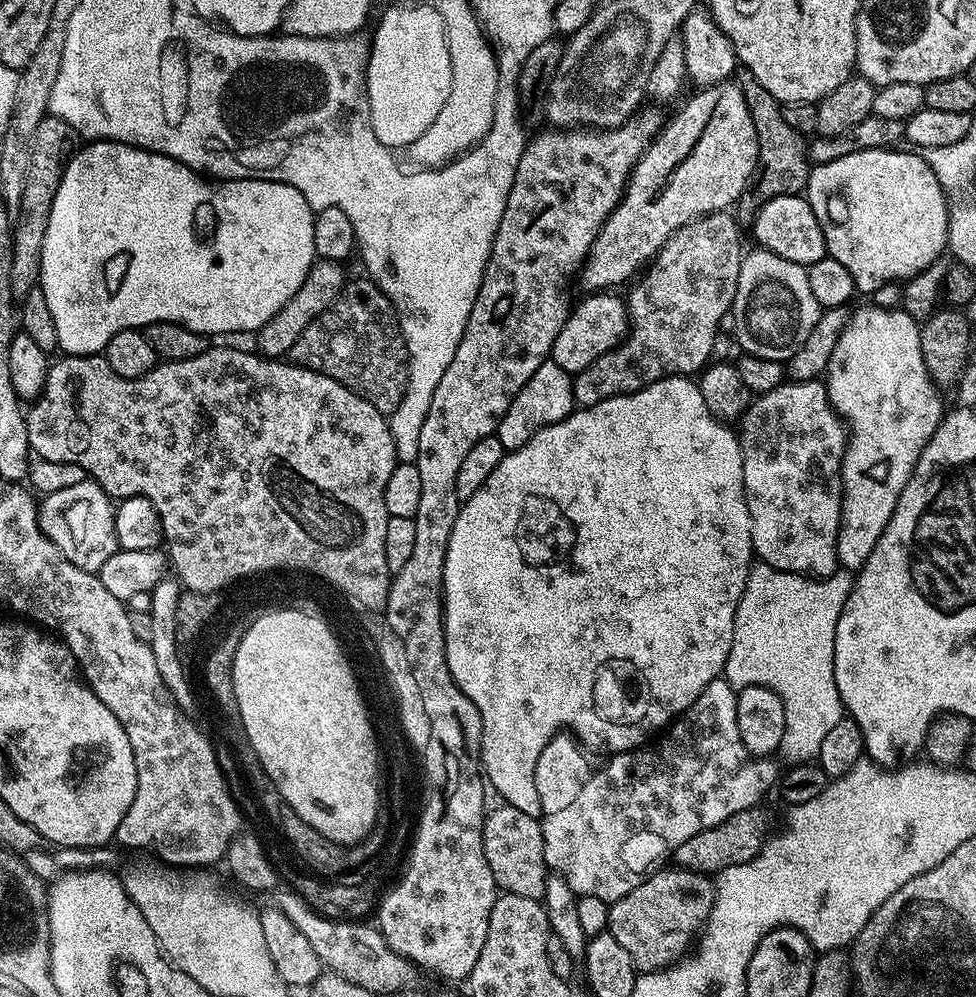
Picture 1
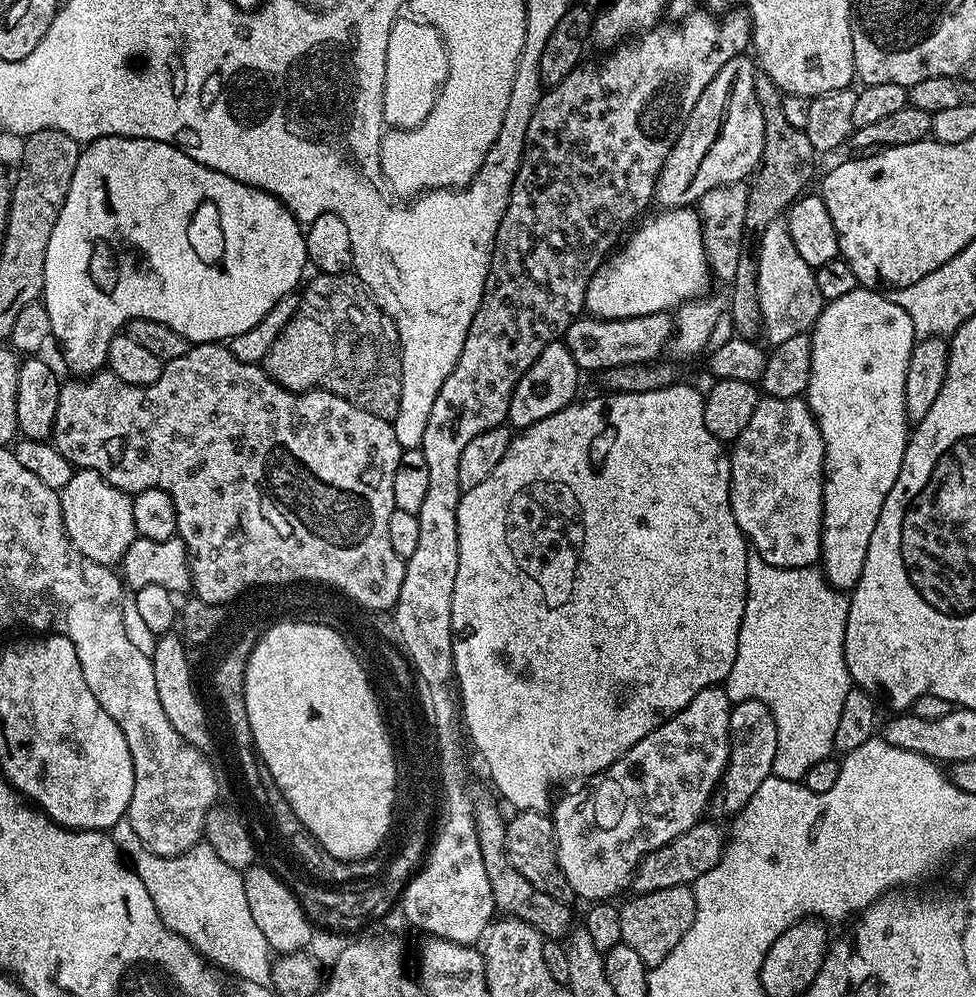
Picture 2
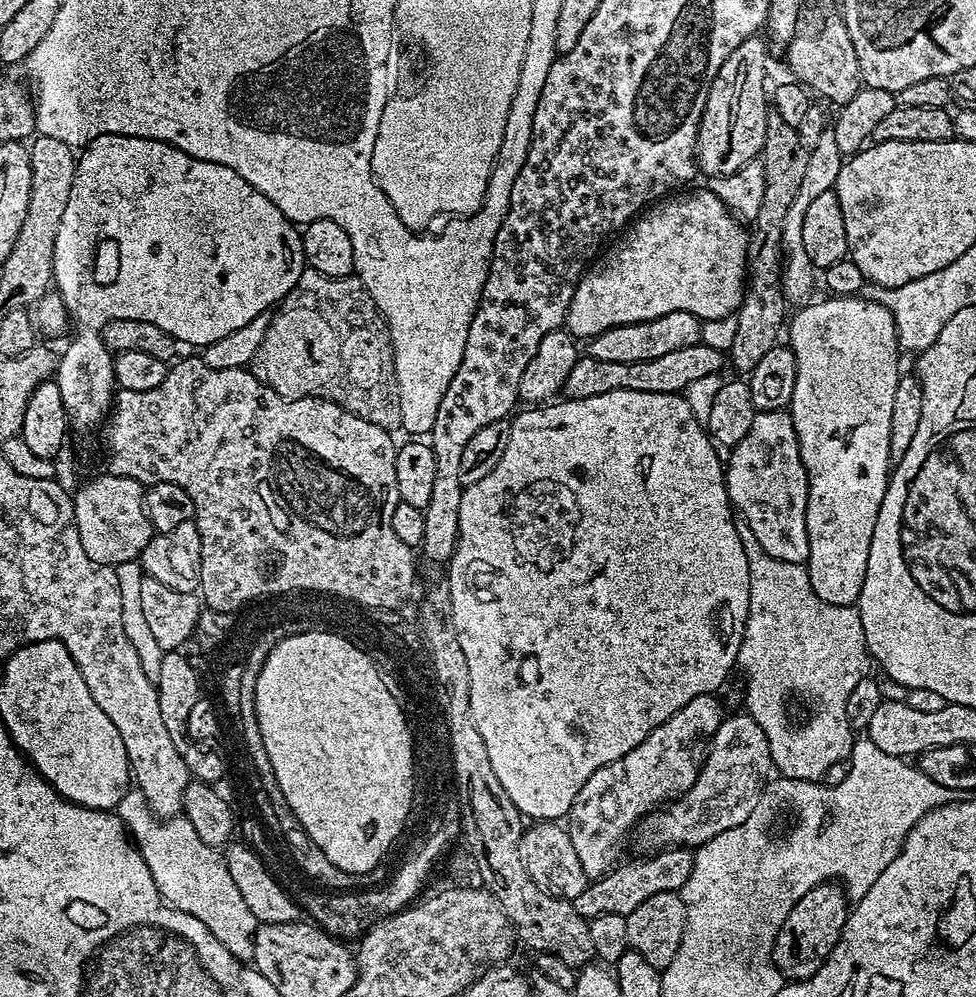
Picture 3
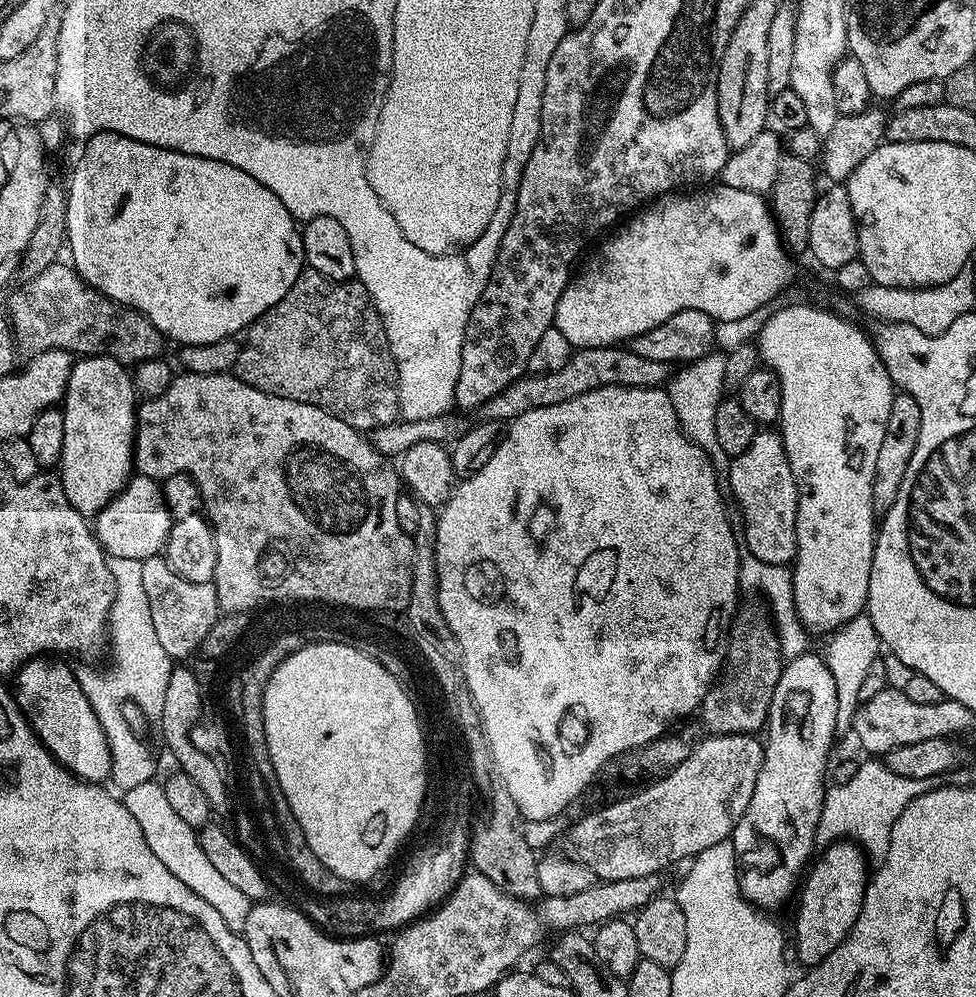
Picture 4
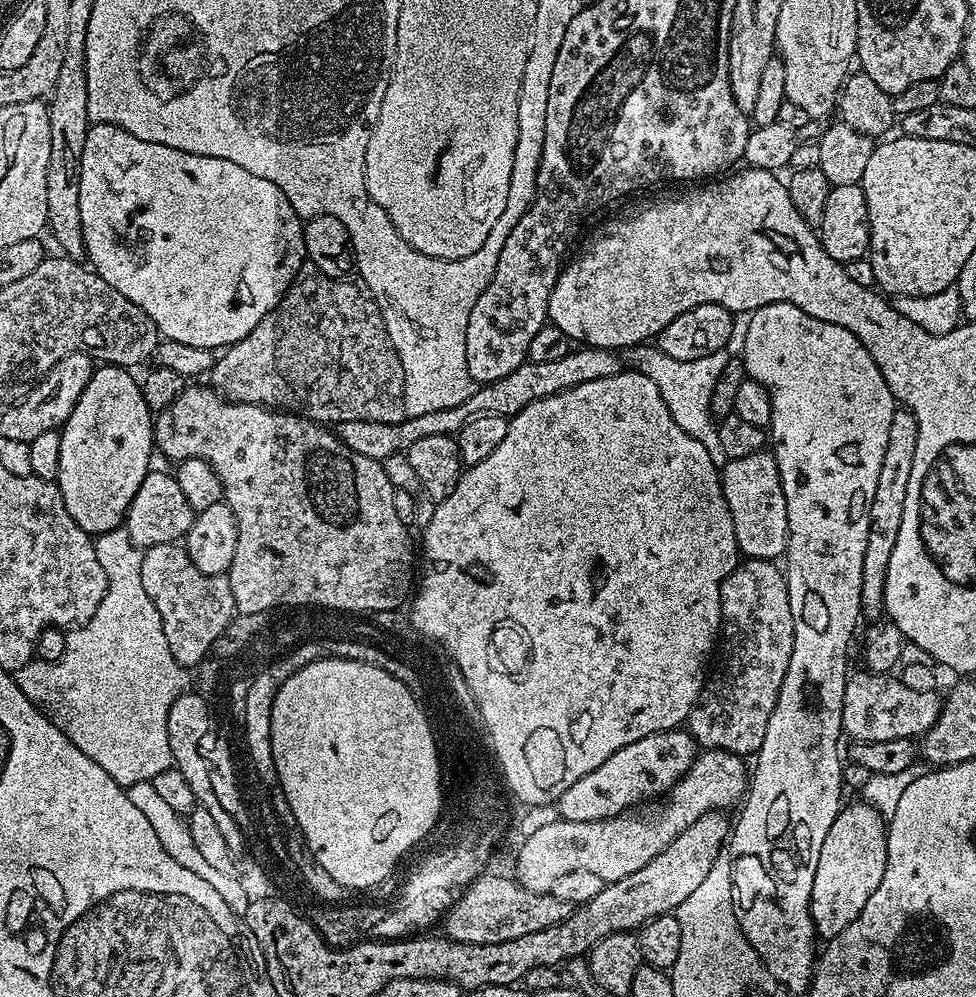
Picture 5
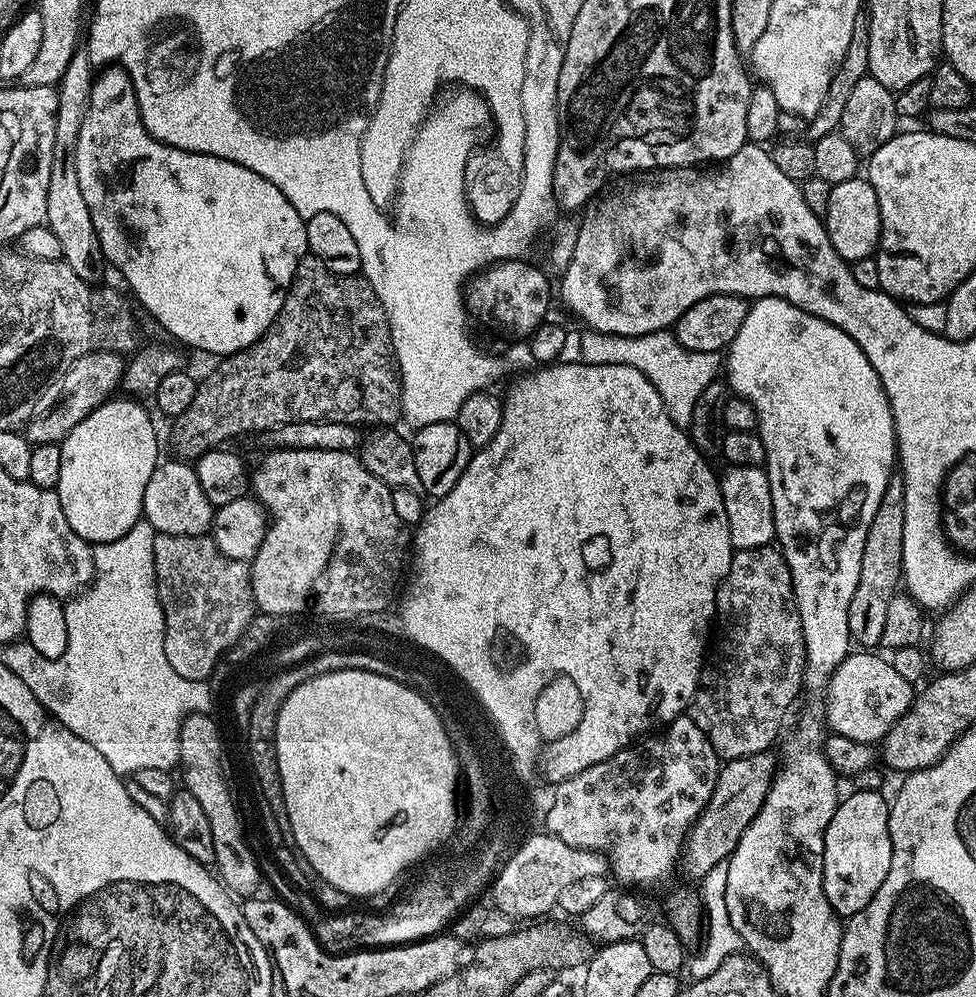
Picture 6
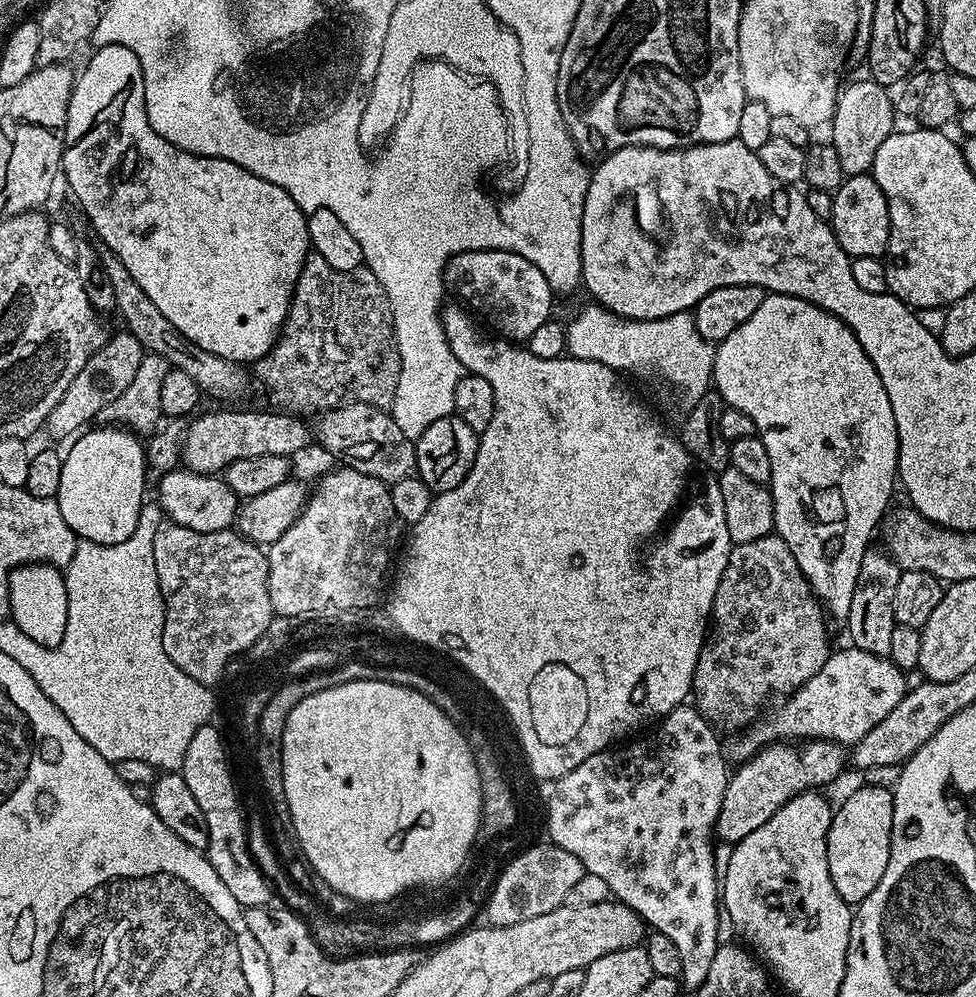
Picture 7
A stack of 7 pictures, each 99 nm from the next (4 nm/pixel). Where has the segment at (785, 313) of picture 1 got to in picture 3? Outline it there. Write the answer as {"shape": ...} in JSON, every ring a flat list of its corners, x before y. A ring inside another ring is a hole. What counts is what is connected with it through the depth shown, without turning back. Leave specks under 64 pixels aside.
{"shape":[[829,128,819,138,819,146,809,151,808,163,806,164,805,175,802,177,801,187,798,189,797,194,795,194,794,200,791,202,788,212,786,212,786,216,784,216,781,234,783,253,782,289,784,297,793,305,801,305,811,297,809,295,814,286,814,275,816,275,816,269,810,262,802,239,802,223,806,216,807,207,819,195,835,189,843,161,844,157,838,150,834,134]]}

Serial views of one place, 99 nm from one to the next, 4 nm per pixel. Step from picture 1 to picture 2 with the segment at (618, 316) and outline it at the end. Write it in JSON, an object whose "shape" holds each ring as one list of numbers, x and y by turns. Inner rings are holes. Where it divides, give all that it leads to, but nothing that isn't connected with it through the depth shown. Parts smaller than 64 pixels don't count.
{"shape":[[655,312,621,320,598,320,585,315,578,318,564,331,562,342,570,350,570,358,580,367,581,373,599,374,608,368,646,364,657,359,660,351,669,347,674,320,668,312]]}

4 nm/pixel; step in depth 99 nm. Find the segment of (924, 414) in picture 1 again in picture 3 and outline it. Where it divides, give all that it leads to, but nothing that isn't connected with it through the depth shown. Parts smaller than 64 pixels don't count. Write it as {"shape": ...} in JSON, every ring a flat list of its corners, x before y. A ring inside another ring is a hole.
{"shape":[[859,295,827,299,797,307,796,317,791,317,786,328,786,343,798,366,790,411,800,443,800,461,808,475,806,567,810,586,822,602,855,605,862,594,870,538,874,538,874,522,878,522,882,498,888,489,890,465,893,463,890,454,890,413,902,375,902,349,896,335,895,320,886,306]]}

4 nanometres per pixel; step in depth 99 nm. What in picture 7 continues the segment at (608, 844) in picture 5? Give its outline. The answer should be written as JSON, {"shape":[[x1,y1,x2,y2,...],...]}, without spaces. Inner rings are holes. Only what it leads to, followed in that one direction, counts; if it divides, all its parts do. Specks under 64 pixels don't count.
{"shape":[[543,842,537,848,528,848,524,853,513,855,504,873,496,880,488,896,488,920,491,927,514,926,514,922,526,922,526,918,538,918,538,914,550,914,550,910,561,907,566,893,584,876,584,867,574,854]]}

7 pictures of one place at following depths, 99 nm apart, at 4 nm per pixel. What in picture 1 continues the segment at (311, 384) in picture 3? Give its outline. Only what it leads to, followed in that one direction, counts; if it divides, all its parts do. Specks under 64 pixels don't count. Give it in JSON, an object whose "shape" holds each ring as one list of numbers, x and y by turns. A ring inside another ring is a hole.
{"shape":[[349,279,345,283,336,300,321,313,319,319,306,326,306,330,302,330,298,342,294,342,290,356,300,367,326,374,334,378,334,382,342,382,342,386,366,398,370,406,389,417,394,410,398,410,398,402,402,402,404,392,408,389,408,351,404,345,404,336,400,332,398,313,392,307,392,301,371,279,363,279]]}

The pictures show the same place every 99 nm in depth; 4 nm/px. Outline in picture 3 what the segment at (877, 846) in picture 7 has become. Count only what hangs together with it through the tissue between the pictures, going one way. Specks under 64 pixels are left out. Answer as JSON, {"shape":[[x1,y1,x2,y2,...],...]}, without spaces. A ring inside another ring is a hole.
{"shape":[[836,882,822,883,802,894,798,902,794,902,772,947,772,963,785,981,805,980,817,972,822,962,826,962,830,950,834,950,849,911,850,901,843,887]]}

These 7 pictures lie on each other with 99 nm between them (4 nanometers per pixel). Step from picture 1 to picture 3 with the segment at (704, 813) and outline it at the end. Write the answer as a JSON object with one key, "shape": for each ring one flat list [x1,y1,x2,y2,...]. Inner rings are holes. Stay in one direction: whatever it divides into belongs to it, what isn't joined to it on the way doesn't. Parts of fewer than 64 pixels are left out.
{"shape":[[715,695,690,698,678,714,666,718,662,726,650,730,630,754,622,754,618,762,608,762,578,790,566,817,570,842,578,853,578,862,589,878,599,878,612,871,617,863,616,843,631,833,637,823,650,812,688,792,698,778,708,746,722,719]]}

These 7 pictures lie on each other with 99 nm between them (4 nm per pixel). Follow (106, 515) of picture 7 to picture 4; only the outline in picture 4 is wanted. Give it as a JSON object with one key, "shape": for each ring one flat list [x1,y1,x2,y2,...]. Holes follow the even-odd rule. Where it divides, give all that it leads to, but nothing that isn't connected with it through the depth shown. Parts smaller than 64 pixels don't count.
{"shape":[[76,362,72,365,68,390,62,401,62,411,66,422,66,438,62,442,62,454,58,465,60,484,64,488,66,498,86,518,95,517,106,505,124,489,134,472,132,446,136,430,137,401,123,400,120,396,112,396,108,388,103,388,104,372,95,368,92,362]]}

